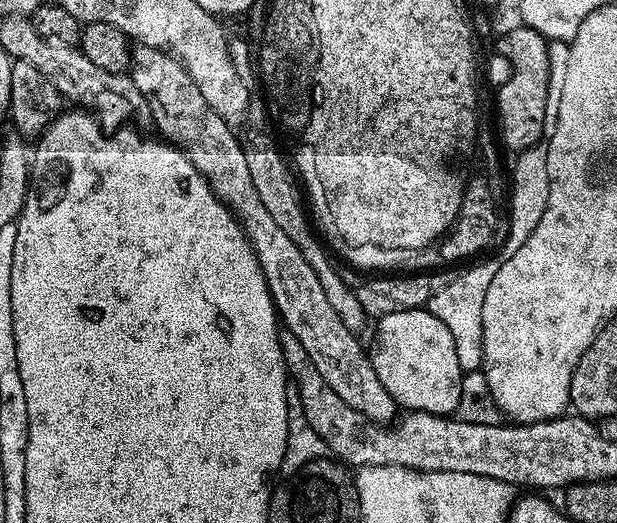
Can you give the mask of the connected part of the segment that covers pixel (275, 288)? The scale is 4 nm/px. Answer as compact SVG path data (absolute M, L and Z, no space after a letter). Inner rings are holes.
M137 46L132 52L128 73L132 79L132 84L138 87L139 93L144 97L149 114L152 113L152 117L161 131L159 134L183 149L191 162L194 163L195 169L207 179L215 196L236 214L237 221L244 229L244 234L252 243L252 249L255 251L259 266L262 267L272 301L276 305L279 320L283 323L285 330L292 333L302 343L302 347L306 348L308 358L314 363L315 369L322 375L322 379L337 392L338 397L344 403L349 404L350 407L354 408L354 411L358 411L369 421L383 425L393 422L398 413L396 401L378 379L371 356L367 353L365 346L363 349L358 341L360 340L359 336L350 332L342 323L342 319L335 314L334 307L327 302L326 291L323 290L321 280L318 279L317 272L310 266L309 260L302 255L298 245L294 243L290 235L287 235L286 231L282 230L282 227L278 226L278 223L271 218L270 211L263 206L262 199L258 196L258 189L250 176L250 167L247 166L243 144L239 136L236 137L235 133L237 132L233 126L228 125L214 111L210 103L207 103L206 99L203 98L202 91L199 90L194 79L190 78L190 73L168 53L148 46Z

